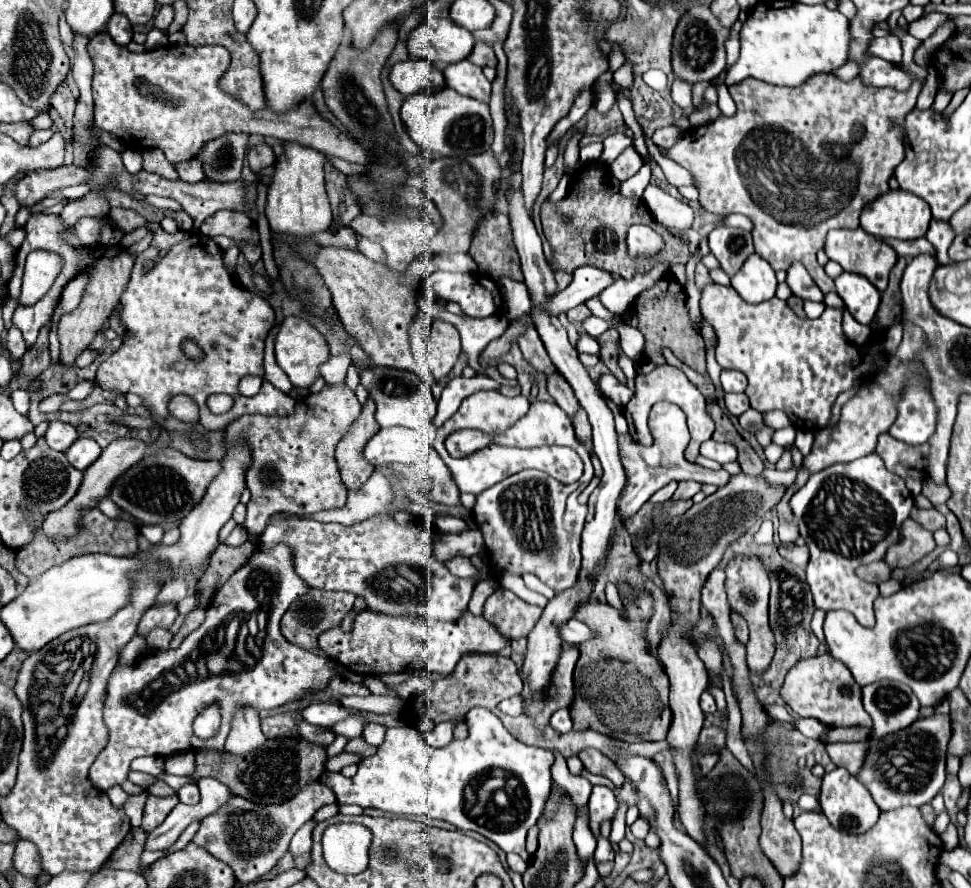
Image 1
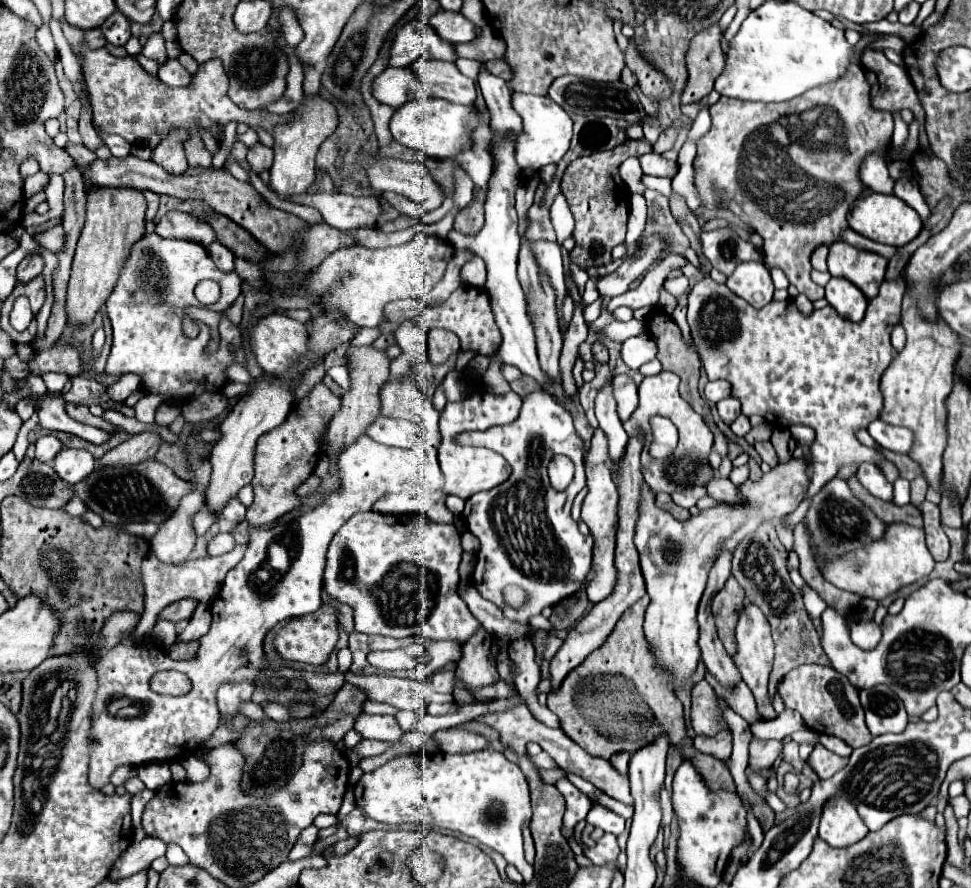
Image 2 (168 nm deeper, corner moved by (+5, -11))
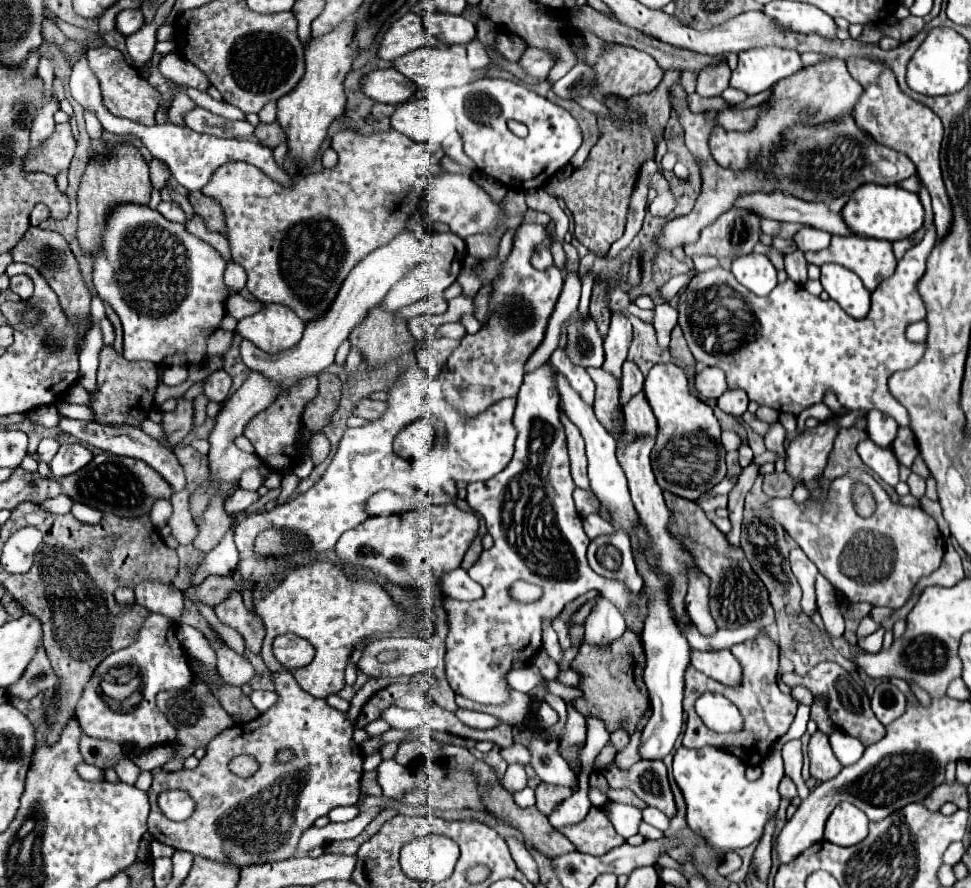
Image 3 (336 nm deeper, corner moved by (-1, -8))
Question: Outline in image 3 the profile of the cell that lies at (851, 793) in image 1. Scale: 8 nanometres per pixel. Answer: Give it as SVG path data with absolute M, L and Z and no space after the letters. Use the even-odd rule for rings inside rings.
M841 802L825 824L825 840L837 846L855 846L867 836L869 818L849 802Z

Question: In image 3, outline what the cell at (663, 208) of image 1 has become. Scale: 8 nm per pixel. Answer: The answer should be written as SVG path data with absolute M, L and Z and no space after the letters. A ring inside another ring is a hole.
M729 210L721 218L717 218L713 224L701 230L697 244L684 246L683 249L689 258L693 255L705 255L721 258L723 262L733 262L739 256L751 254L757 242L759 242L759 218L747 210Z

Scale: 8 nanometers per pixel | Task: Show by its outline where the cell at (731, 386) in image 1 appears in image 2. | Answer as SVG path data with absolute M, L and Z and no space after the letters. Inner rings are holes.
M709 381L705 385L705 397L713 403L725 399L727 395L731 395L731 385L727 381Z

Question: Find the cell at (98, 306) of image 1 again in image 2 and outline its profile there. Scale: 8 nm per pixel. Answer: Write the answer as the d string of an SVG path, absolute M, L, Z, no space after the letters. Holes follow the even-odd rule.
M95 187L87 195L85 203L85 227L81 231L69 289L67 289L67 315L73 323L87 325L93 321L99 307L107 301L109 291L113 291L123 259L131 251L131 243L145 233L145 211L147 201L141 191L133 187Z

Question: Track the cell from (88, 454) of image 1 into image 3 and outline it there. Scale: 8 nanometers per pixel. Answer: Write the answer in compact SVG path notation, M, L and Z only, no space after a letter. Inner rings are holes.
M61 444L59 452L51 462L53 476L69 476L87 466L93 460L93 452L83 444Z

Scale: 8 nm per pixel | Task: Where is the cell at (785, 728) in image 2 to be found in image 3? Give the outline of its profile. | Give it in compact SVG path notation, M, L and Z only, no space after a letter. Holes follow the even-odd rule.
M803 686L793 688L793 690L791 690L791 696L793 696L799 704L807 704L807 706L813 704L813 696L811 696L811 692L809 692L807 688L803 688Z

